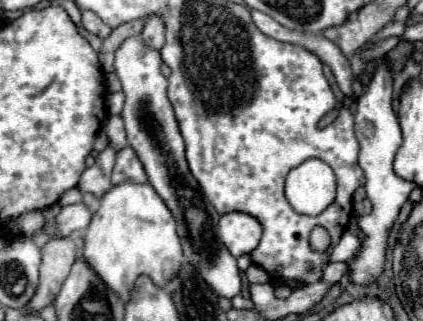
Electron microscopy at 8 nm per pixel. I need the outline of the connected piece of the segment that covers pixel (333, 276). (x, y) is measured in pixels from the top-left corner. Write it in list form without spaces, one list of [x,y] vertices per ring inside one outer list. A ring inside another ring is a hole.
[[[328,263],[328,265],[322,269],[322,281],[334,285],[334,283],[338,283],[338,281],[342,279],[342,275],[344,275],[346,269],[348,269],[346,263]]]

